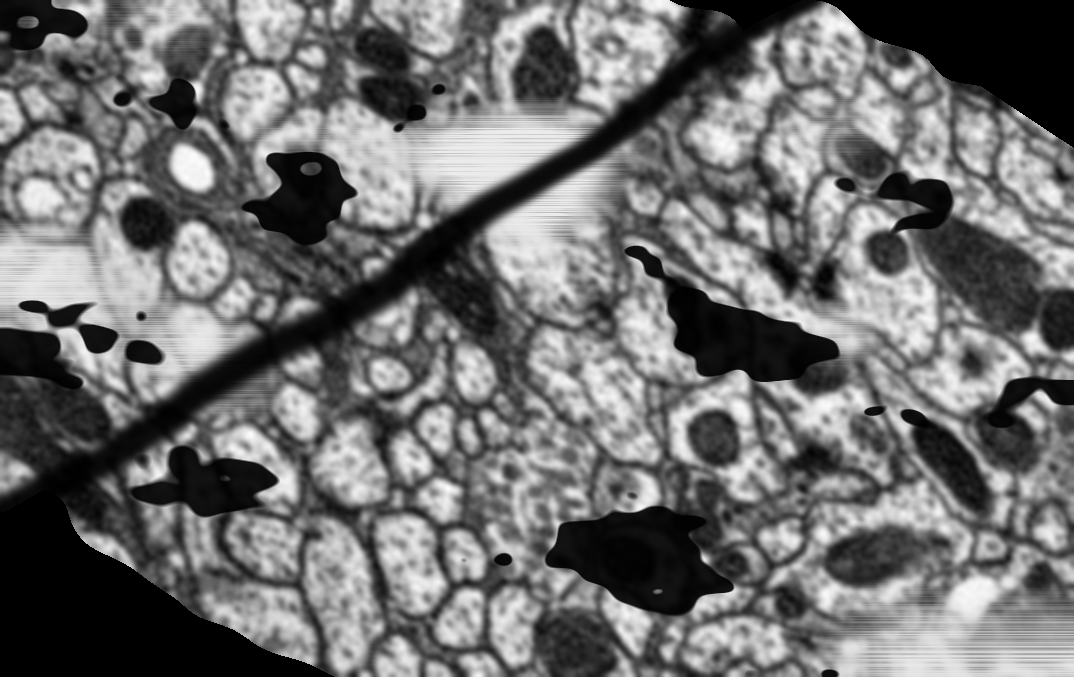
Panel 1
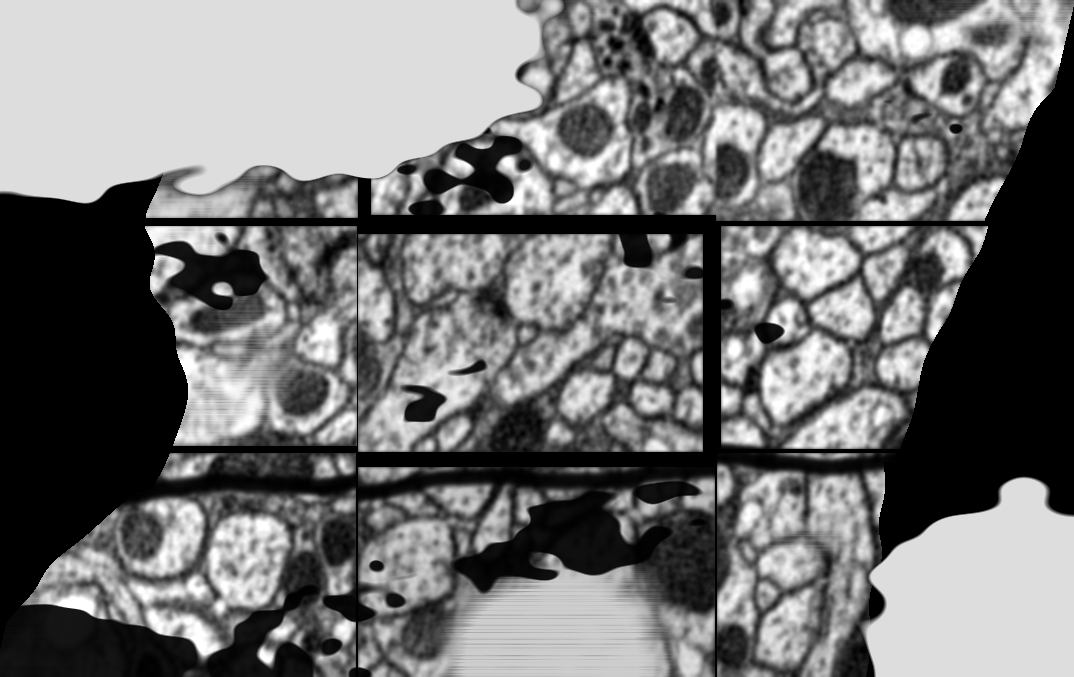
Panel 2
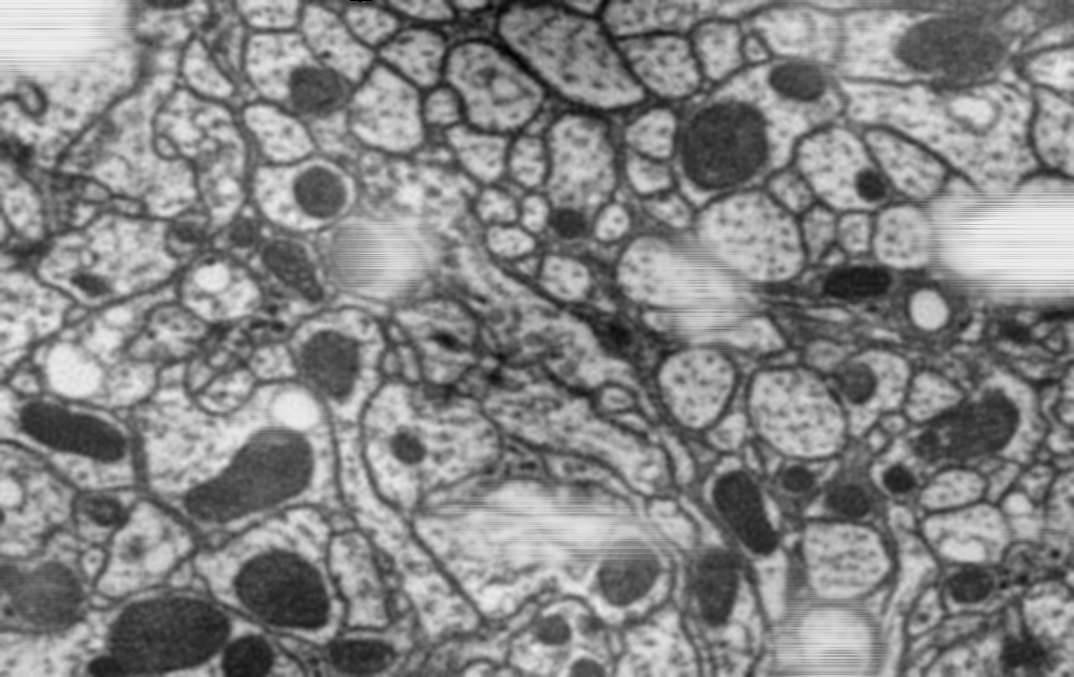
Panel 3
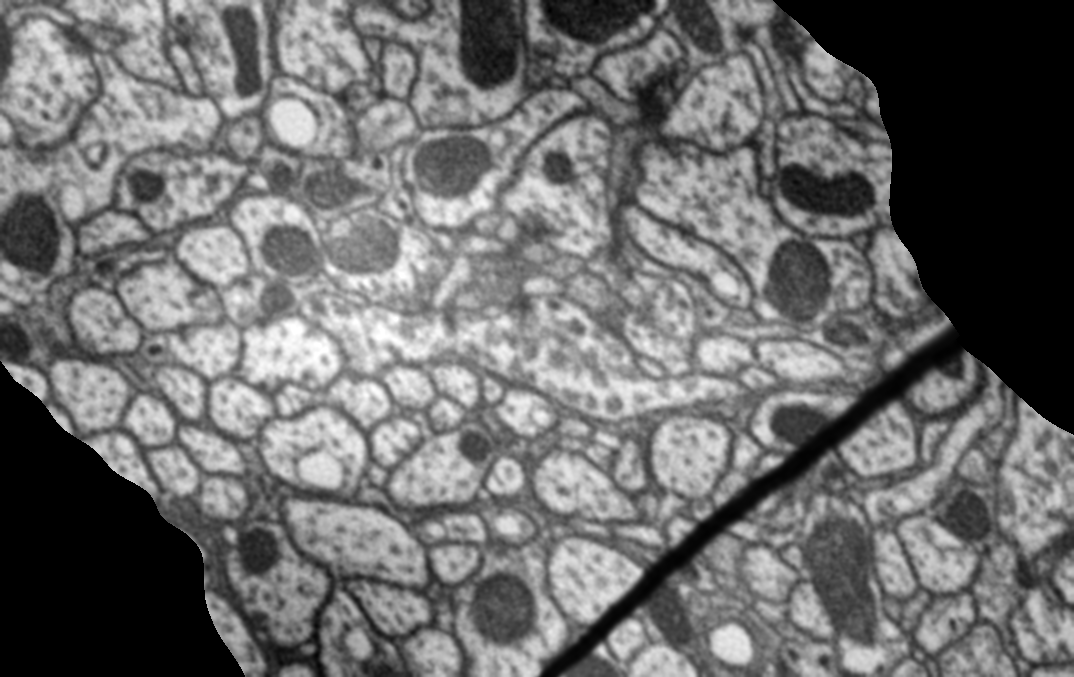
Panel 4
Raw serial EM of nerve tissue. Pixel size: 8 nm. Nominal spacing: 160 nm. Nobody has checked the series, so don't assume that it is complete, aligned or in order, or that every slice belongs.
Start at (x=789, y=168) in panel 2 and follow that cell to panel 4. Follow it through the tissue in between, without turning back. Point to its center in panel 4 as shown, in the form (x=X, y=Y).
(x=216, y=255)

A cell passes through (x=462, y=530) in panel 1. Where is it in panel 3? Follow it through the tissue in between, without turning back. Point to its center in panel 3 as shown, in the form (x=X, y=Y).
(x=442, y=107)

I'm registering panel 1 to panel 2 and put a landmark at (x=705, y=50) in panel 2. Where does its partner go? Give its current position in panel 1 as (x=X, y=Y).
(x=749, y=571)

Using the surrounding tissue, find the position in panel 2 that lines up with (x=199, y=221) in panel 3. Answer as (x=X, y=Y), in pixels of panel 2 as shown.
(x=729, y=38)

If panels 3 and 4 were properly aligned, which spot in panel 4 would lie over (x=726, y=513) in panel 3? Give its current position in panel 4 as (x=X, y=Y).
(x=805, y=407)

